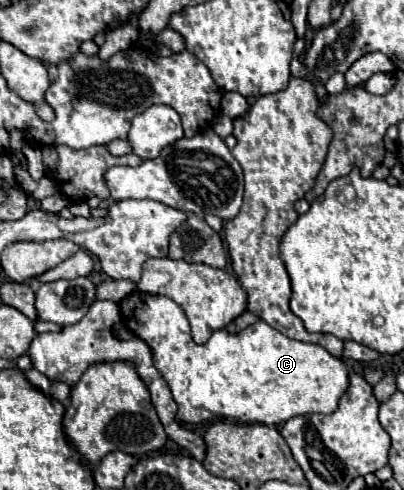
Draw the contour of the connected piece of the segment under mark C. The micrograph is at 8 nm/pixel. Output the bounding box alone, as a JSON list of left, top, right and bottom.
[122,293,348,425]

